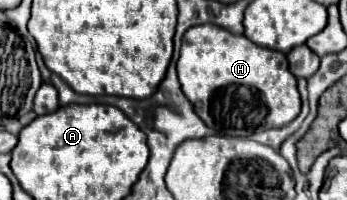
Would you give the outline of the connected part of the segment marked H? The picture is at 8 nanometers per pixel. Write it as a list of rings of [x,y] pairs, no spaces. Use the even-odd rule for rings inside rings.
[[[195,25],[183,35],[183,47],[177,61],[177,73],[183,93],[193,103],[195,113],[221,135],[241,129],[283,127],[301,111],[297,79],[287,67],[281,51],[267,51],[243,35],[229,33],[215,25]]]

